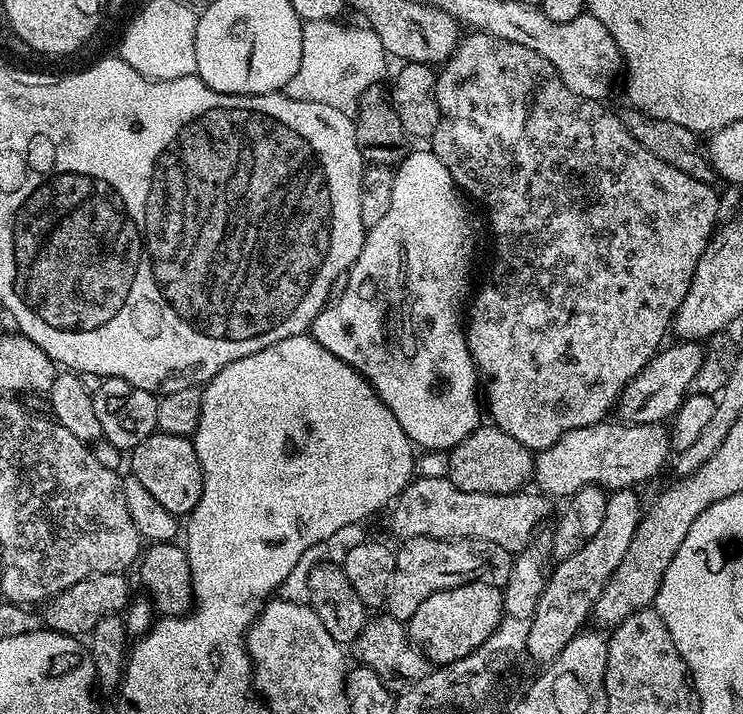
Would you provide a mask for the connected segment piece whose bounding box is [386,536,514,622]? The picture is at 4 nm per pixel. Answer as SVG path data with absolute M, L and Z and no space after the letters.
M415 536L403 541L395 549L394 578L390 578L387 615L395 620L407 622L411 620L414 610L430 598L430 594L438 594L447 588L473 584L479 580L483 584L503 586L507 584L512 573L513 553L507 552L498 542L489 540L439 540Z

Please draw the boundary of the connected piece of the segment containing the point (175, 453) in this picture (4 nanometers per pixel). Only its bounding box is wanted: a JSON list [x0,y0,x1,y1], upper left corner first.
[131,430,204,518]

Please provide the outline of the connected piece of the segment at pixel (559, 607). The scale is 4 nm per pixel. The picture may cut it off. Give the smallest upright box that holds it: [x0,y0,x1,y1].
[526,490,642,666]

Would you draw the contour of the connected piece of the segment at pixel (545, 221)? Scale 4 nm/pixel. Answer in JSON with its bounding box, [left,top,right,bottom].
[430,31,720,453]

